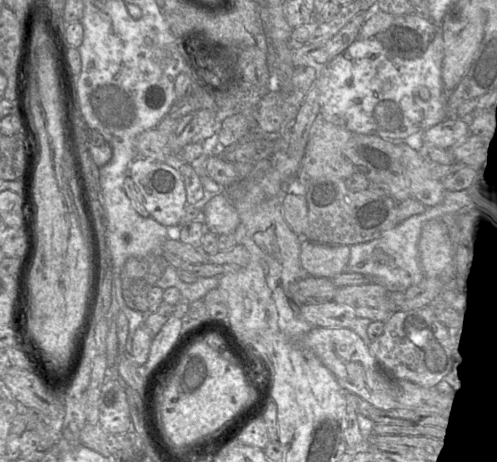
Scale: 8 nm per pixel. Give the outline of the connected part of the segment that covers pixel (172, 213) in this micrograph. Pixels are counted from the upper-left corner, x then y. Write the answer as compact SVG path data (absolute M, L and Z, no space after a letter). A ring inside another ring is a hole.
M137 157L130 165L129 176L138 187L150 217L167 228L177 228L182 224L188 204L184 180L178 169L165 162Z

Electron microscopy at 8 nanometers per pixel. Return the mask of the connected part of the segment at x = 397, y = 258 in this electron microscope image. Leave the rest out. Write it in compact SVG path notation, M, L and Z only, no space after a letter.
M446 191L443 200L438 205L398 223L373 241L350 246L350 258L345 272L368 276L388 289L407 289L418 284L425 277L418 249L424 225L432 219L454 216L469 206L470 195L467 191Z

